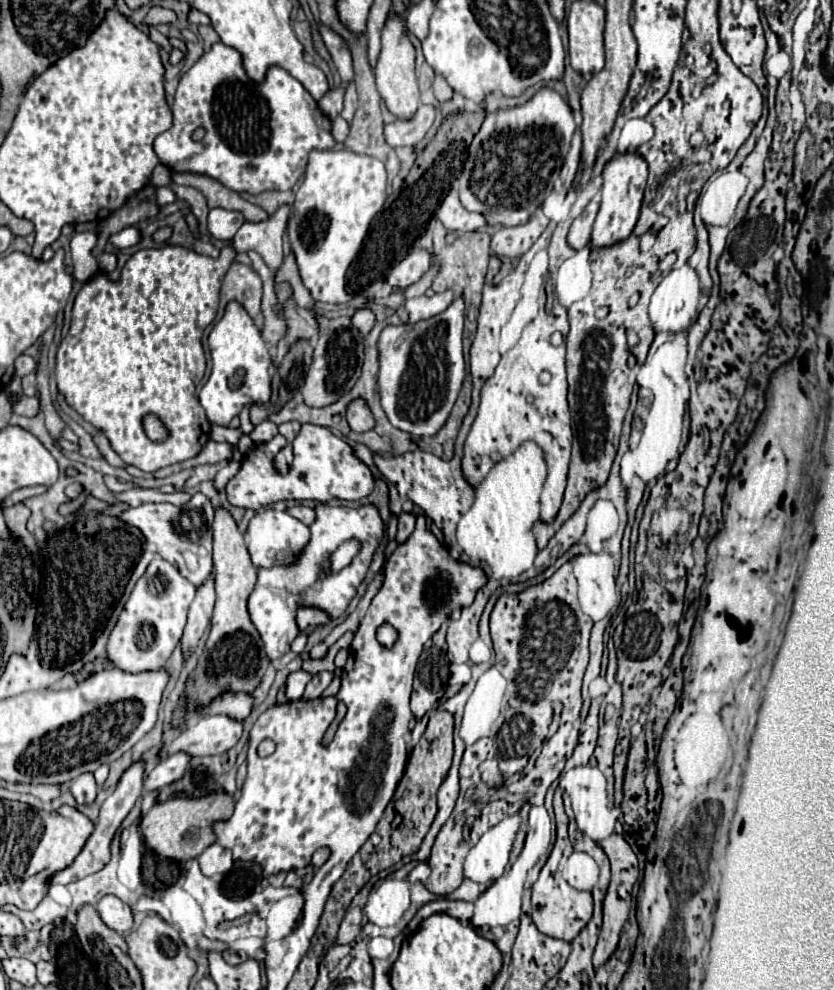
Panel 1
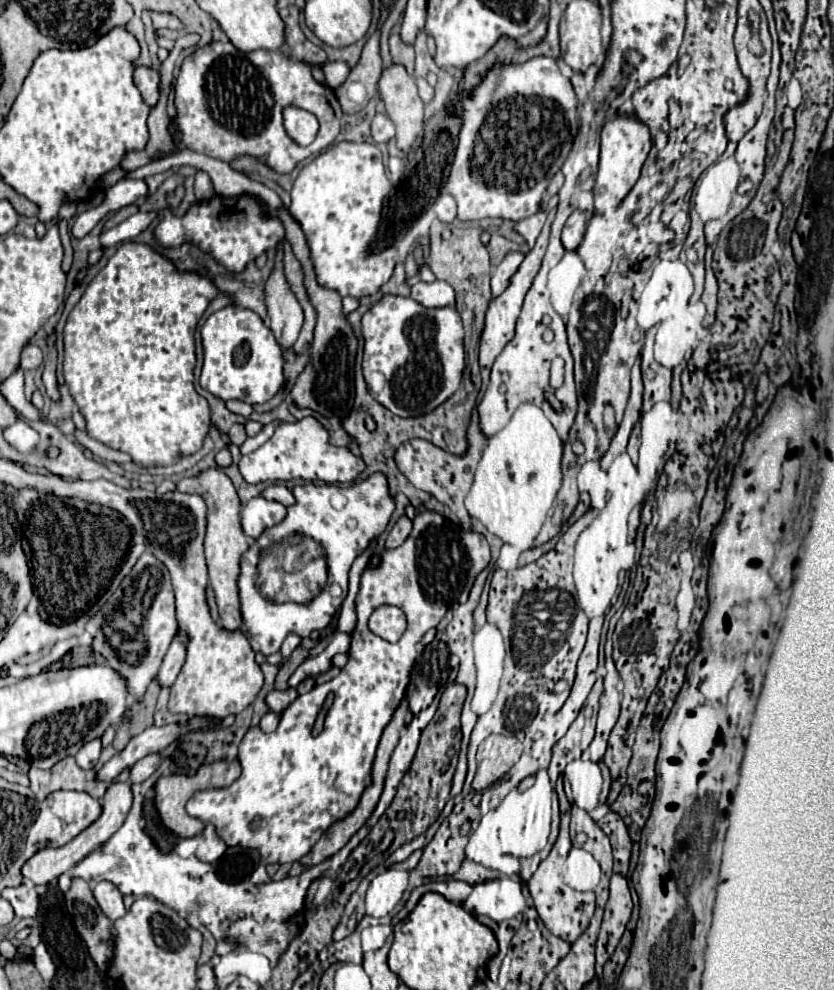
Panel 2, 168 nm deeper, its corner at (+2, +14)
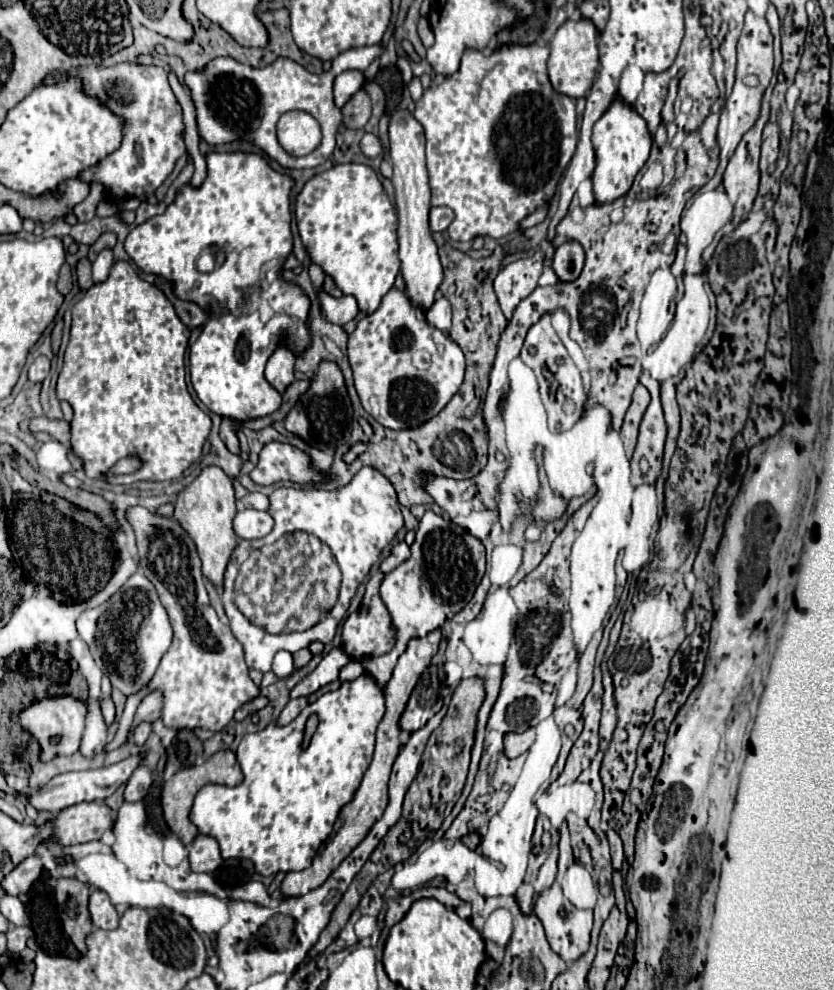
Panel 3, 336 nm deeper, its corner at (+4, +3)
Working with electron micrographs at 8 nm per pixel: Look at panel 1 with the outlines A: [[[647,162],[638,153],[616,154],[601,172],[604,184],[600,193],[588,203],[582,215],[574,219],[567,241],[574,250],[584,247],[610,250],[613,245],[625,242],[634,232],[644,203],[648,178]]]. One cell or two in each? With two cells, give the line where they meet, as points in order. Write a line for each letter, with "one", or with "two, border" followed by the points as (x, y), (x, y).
A: two, border (600, 193), (597, 214), (590, 232), (591, 245)

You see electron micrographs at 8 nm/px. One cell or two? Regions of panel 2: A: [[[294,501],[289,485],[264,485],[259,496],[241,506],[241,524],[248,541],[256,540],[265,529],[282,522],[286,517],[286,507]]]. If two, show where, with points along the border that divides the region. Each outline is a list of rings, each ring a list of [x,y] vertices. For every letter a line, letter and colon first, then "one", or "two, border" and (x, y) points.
A: two, border (259, 496), (261, 495), (266, 499), (280, 502), (285, 507)

